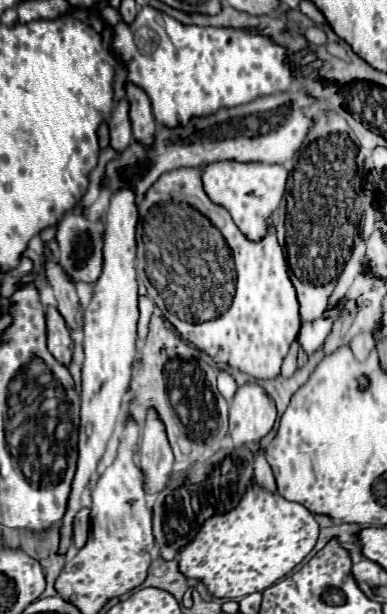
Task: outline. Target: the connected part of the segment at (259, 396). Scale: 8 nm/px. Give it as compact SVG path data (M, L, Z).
M258 384L238 386L230 404L230 436L236 446L260 442L274 426L276 406Z

